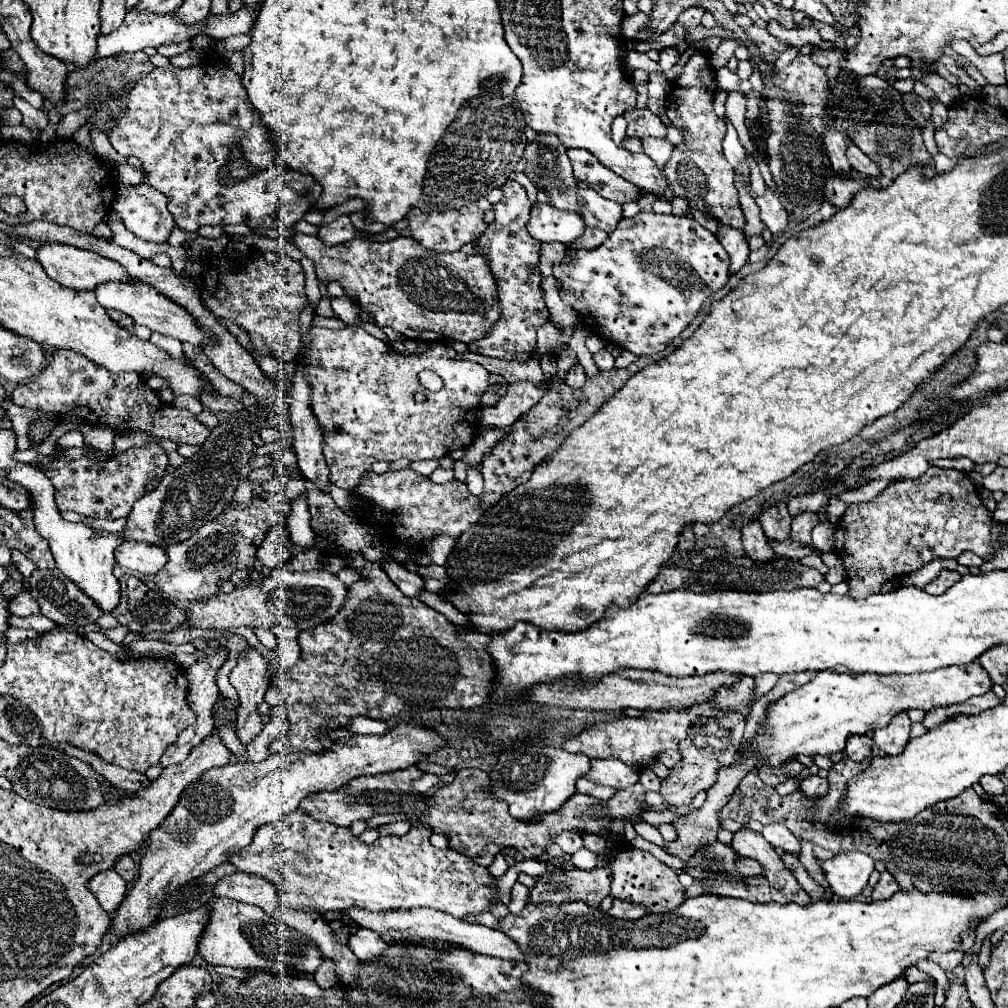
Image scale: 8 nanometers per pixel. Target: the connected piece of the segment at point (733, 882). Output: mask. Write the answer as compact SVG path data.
M715 841L711 845L703 845L697 849L687 861L683 871L687 871L695 881L699 881L705 887L707 895L719 895L719 897L737 897L737 899L747 899L753 903L769 903L771 893L769 893L769 883L767 877L745 877L735 869L735 861L739 855L735 853L733 847Z

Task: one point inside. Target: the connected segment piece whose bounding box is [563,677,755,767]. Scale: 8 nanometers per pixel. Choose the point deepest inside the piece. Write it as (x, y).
(636, 742)

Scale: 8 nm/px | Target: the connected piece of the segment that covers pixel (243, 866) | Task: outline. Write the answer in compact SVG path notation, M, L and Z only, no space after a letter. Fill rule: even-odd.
M299 809L289 817L283 817L277 823L263 825L253 841L229 855L229 863L235 865L239 871L253 873L265 877L277 887L279 905L295 911L317 911L327 913L327 903L333 903L335 909L339 907L361 907L369 911L389 911L389 909L411 909L411 907L433 907L445 911L457 919L465 913L481 913L489 911L489 901L499 899L497 889L493 887L495 879L489 875L485 867L475 865L469 857L453 851L453 849L435 849L429 843L429 829L423 825L411 827L411 831L403 837L389 835L379 837L375 843L367 845L347 827L339 827L325 821L313 821L313 817L301 813Z

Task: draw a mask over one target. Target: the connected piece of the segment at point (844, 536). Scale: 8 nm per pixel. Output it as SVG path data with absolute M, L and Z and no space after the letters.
M933 467L919 479L895 481L875 499L849 505L845 517L835 527L835 553L841 557L847 571L847 595L865 599L867 595L877 593L885 581L895 581L901 575L913 573L933 559L957 559L963 551L977 553L983 559L991 557L991 523L991 511L979 499L975 485L965 471Z

